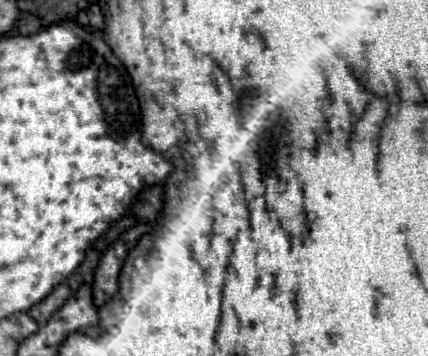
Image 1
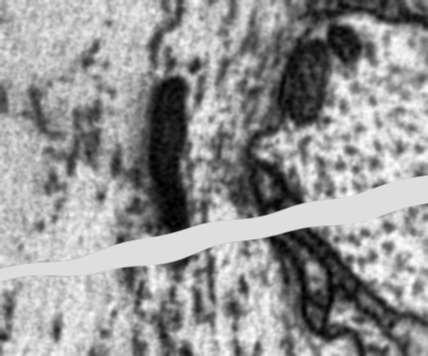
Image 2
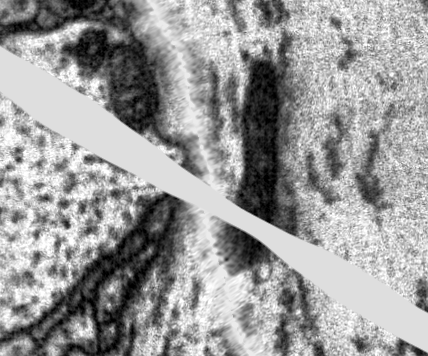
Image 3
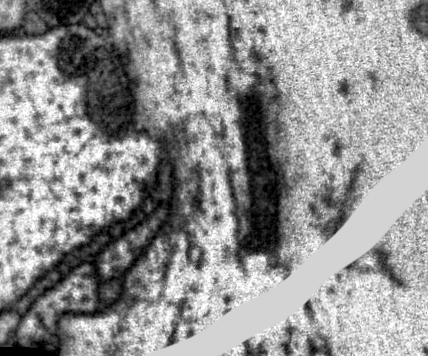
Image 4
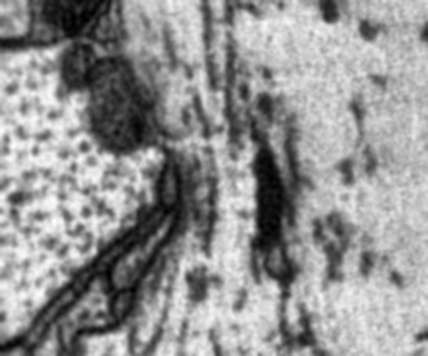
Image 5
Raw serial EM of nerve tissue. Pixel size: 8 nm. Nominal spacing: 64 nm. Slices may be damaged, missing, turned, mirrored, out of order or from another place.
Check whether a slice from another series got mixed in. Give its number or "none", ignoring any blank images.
none

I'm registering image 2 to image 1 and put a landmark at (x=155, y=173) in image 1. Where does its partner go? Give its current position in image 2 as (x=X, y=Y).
(x=266, y=154)

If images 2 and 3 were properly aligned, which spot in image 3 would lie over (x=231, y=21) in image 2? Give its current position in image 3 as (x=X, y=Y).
(x=204, y=4)

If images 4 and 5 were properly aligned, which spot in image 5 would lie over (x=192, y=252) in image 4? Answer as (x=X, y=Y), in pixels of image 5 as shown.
(x=196, y=257)

